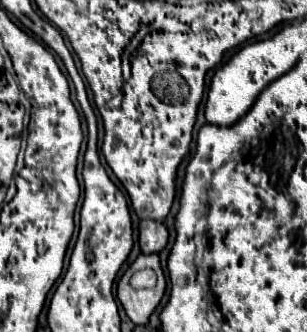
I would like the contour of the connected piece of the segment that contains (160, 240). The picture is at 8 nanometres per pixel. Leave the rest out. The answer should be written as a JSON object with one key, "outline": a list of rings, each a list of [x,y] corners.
{"outline":[[[142,219],[138,225],[138,243],[142,253],[158,253],[168,243],[168,229],[162,221]]]}

